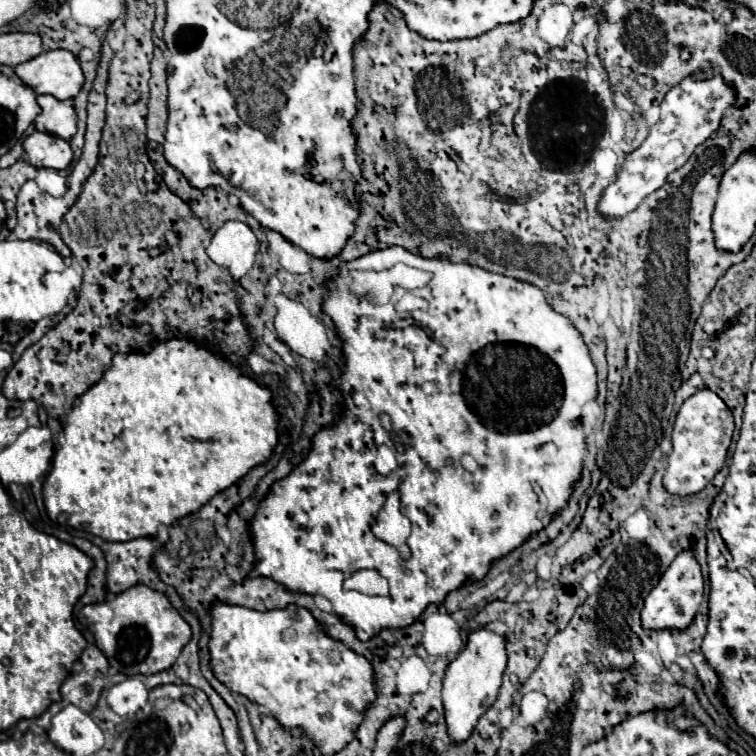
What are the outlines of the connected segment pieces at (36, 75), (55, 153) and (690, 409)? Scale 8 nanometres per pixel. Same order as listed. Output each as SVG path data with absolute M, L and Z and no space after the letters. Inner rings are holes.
M54 49L16 65L16 75L38 95L54 95L56 99L74 99L84 85L84 73L74 53Z
M34 131L24 141L26 159L34 167L52 167L52 169L68 169L72 163L72 149L68 141L52 135L52 133L40 133Z
M702 389L690 399L686 399L676 415L674 431L672 431L672 453L668 455L668 467L664 473L664 487L674 495L692 495L706 487L708 481L722 469L726 461L726 451L732 441L734 419L724 401Z

